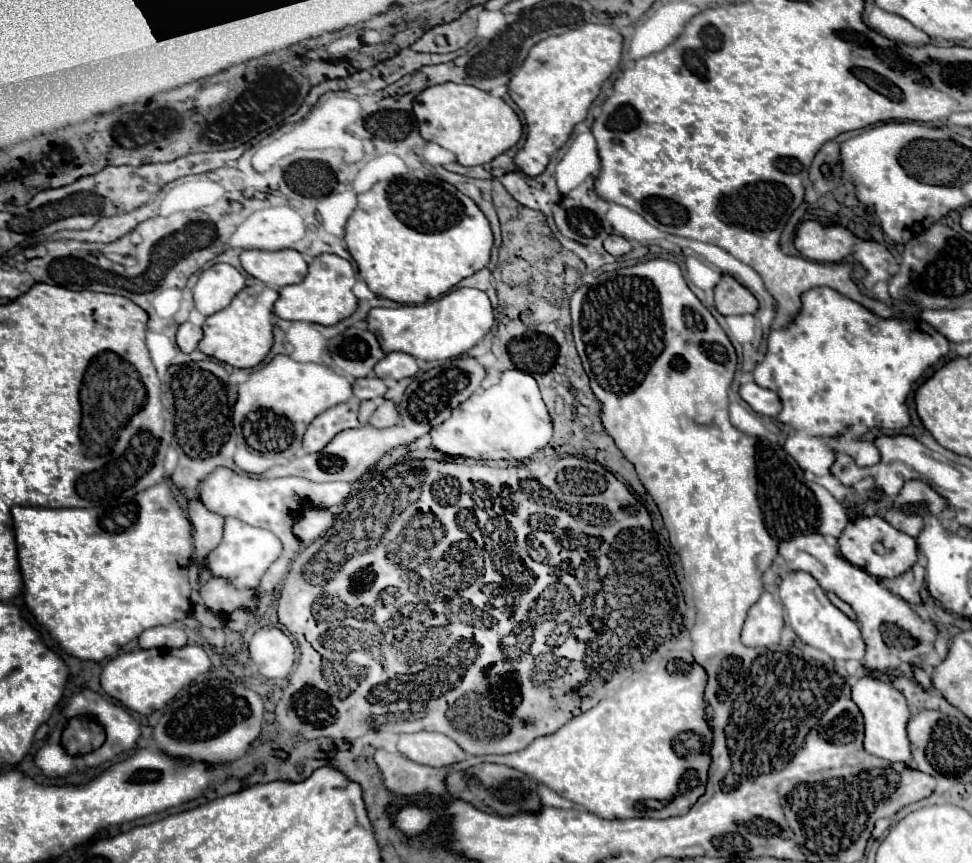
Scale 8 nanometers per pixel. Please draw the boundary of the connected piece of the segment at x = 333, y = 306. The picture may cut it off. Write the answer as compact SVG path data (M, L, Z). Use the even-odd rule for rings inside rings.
M319 254L309 264L309 274L305 276L303 282L279 290L279 300L275 302L275 314L283 320L303 320L303 322L333 326L355 312L357 308L357 298L353 294L355 282L357 282L355 270L347 260L343 260L337 254Z

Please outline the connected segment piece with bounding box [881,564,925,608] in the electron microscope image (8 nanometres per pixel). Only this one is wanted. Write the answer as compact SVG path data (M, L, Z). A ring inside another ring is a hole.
M915 564L911 570L907 570L905 574L893 578L893 580L881 580L881 584L897 594L899 598L903 598L907 604L911 604L913 608L919 608L923 606L921 602L921 588L923 588L923 576L925 576L925 568L921 564Z

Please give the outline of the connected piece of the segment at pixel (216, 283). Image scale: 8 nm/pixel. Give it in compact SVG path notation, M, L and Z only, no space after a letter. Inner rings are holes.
M215 264L201 272L193 288L195 306L203 316L211 316L223 310L243 288L245 276L237 268L231 264Z

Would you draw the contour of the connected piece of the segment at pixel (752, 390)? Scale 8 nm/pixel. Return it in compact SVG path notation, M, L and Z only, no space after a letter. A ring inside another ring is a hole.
M749 382L749 384L743 384L741 386L741 398L753 408L753 412L761 414L761 416L771 416L775 418L781 410L781 400L775 392L767 390L767 388L761 388L757 386L755 382Z

